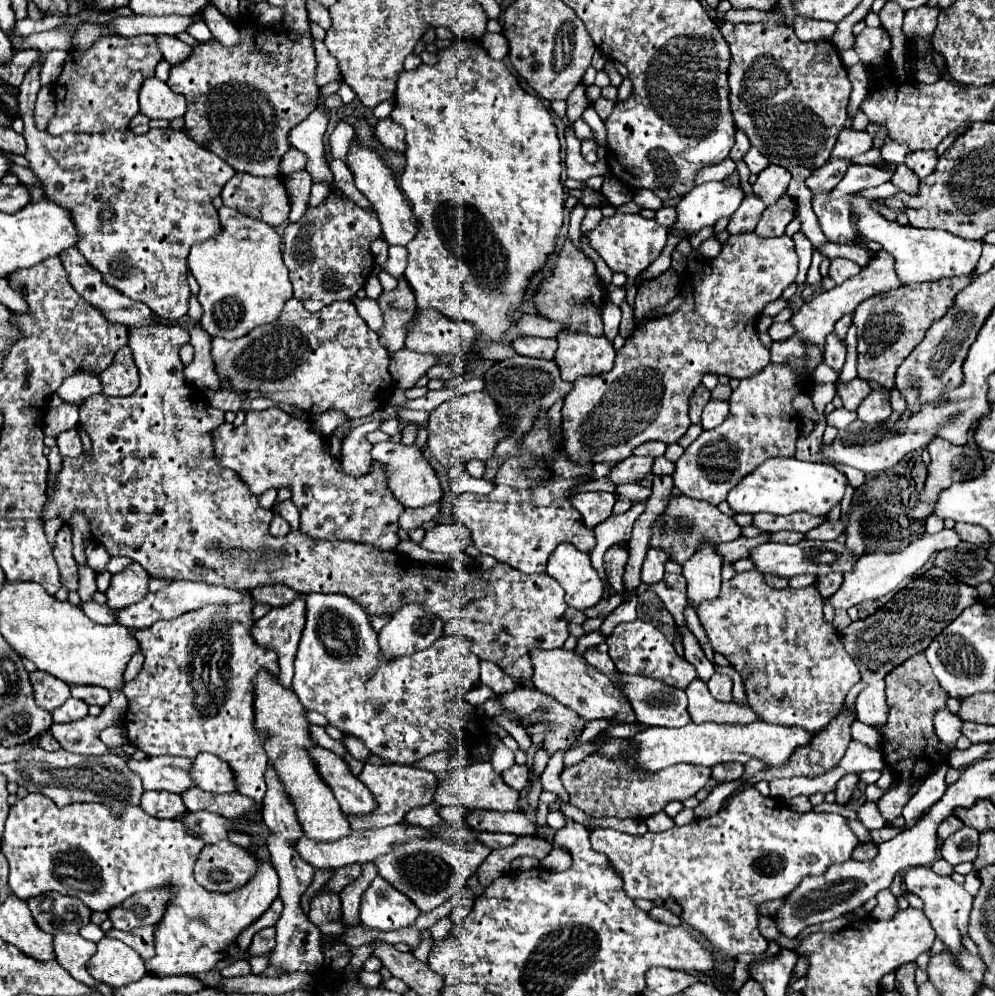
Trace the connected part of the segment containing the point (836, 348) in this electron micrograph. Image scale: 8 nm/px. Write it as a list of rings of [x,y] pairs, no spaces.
[[[832,333],[830,339],[826,339],[826,357],[824,357],[824,363],[828,367],[832,367],[836,373],[840,373],[842,367],[844,367],[844,361],[846,361],[846,347]]]

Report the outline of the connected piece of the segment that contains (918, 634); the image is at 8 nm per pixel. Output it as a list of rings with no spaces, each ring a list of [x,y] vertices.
[[[948,573],[944,579],[924,575],[912,579],[902,591],[898,591],[886,607],[880,607],[874,615],[850,623],[842,633],[842,645],[860,669],[866,687],[856,697],[858,719],[866,725],[880,725],[886,721],[886,697],[884,675],[904,663],[908,657],[924,651],[930,639],[942,631],[952,619],[956,619],[966,607],[978,601],[978,591],[966,583],[952,579]]]

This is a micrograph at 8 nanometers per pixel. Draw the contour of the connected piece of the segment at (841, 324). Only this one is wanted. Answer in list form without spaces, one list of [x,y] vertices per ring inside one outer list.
[[[844,315],[844,317],[842,317],[842,319],[838,319],[838,321],[836,321],[836,325],[834,325],[834,333],[836,333],[836,335],[840,335],[840,339],[842,339],[842,343],[844,343],[844,345],[846,345],[846,331],[848,331],[850,323],[852,323],[852,315]]]

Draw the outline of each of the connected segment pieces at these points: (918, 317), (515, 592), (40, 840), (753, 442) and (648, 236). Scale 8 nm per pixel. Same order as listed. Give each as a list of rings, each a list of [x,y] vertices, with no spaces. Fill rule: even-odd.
[[[968,275],[950,277],[940,279],[938,283],[920,283],[920,289],[902,287],[862,301],[854,313],[858,329],[858,377],[864,381],[876,381],[884,389],[892,389],[898,363],[910,355],[910,351],[924,339],[930,323],[946,313],[954,295],[970,281]]]
[[[70,247],[66,251],[62,251],[60,255],[62,267],[66,269],[68,281],[74,287],[74,291],[78,295],[82,295],[82,299],[90,305],[94,305],[110,323],[124,323],[128,329],[128,347],[132,349],[136,367],[140,367],[140,387],[136,393],[128,395],[128,397],[106,397],[106,395],[92,395],[88,397],[82,405],[80,405],[80,425],[82,429],[88,433],[90,441],[92,441],[92,455],[80,455],[78,459],[64,459],[62,469],[58,473],[58,487],[52,495],[52,499],[44,505],[44,519],[52,519],[56,515],[60,515],[64,521],[70,519],[72,511],[84,511],[86,519],[90,521],[90,531],[92,531],[92,539],[102,543],[106,547],[106,551],[110,555],[124,555],[134,559],[136,563],[140,563],[150,575],[154,577],[170,577],[170,579],[188,579],[188,581],[206,581],[206,583],[222,583],[226,587],[262,587],[262,585],[288,585],[290,589],[298,591],[298,593],[306,593],[306,591],[318,591],[318,593],[342,593],[342,595],[350,595],[352,599],[358,599],[358,603],[362,603],[370,615],[376,613],[392,613],[398,607],[402,607],[404,603],[410,601],[420,601],[428,607],[428,611],[434,611],[434,615],[438,615],[440,619],[444,619],[446,623],[446,635],[464,635],[470,637],[472,641],[476,641],[476,645],[490,645],[492,643],[492,659],[502,663],[502,667],[506,667],[506,671],[510,671],[510,675],[514,675],[518,681],[526,681],[532,677],[532,665],[530,665],[530,655],[528,651],[534,647],[540,649],[554,649],[554,647],[562,647],[566,637],[568,637],[568,629],[566,629],[566,619],[564,619],[564,611],[566,611],[566,601],[562,595],[562,587],[558,587],[558,583],[554,583],[554,579],[550,579],[550,575],[546,573],[538,573],[538,575],[526,575],[506,563],[498,563],[494,569],[490,571],[472,571],[472,569],[460,569],[454,571],[450,567],[442,567],[442,565],[432,565],[432,563],[418,563],[408,559],[406,555],[398,553],[388,553],[388,551],[374,551],[374,547],[366,547],[366,545],[358,545],[358,543],[326,543],[326,541],[316,541],[310,539],[306,535],[302,535],[300,531],[294,531],[292,535],[286,537],[272,537],[268,533],[270,527],[270,519],[272,513],[264,511],[260,505],[256,505],[256,497],[250,495],[246,483],[242,483],[238,479],[238,475],[234,475],[234,471],[228,471],[224,467],[220,467],[214,457],[212,457],[212,443],[210,443],[210,431],[220,427],[224,423],[224,413],[220,409],[210,407],[210,403],[186,381],[184,377],[184,363],[180,361],[180,347],[186,345],[190,341],[190,335],[186,329],[176,327],[176,325],[162,325],[154,319],[150,307],[146,307],[144,303],[132,301],[126,295],[120,295],[120,291],[116,291],[114,287],[110,287],[104,279],[102,273],[98,273],[94,267],[90,267],[86,263],[86,259],[82,259],[82,253],[76,247]]]
[[[28,793],[24,799],[18,799],[14,807],[10,807],[8,821],[2,833],[2,853],[10,861],[8,885],[20,899],[30,899],[52,889],[82,899],[93,912],[107,913],[140,891],[154,891],[166,885],[176,887],[174,899],[168,903],[164,917],[156,923],[156,955],[146,961],[148,973],[156,977],[198,975],[212,971],[214,965],[224,959],[222,955],[226,947],[236,945],[242,931],[250,927],[278,897],[278,875],[274,867],[264,857],[254,853],[252,847],[248,849],[248,853],[256,861],[256,873],[244,887],[232,893],[210,893],[204,887],[196,885],[192,867],[202,847],[204,841],[196,837],[184,825],[182,819],[150,817],[138,805],[126,805],[122,813],[112,813],[112,809],[102,803],[70,803],[66,807],[56,807],[52,799],[48,799],[42,793]]]
[[[768,363],[762,371],[758,371],[752,377],[740,379],[740,385],[732,391],[730,397],[730,415],[724,419],[722,425],[702,431],[698,439],[682,453],[682,457],[676,461],[676,469],[672,473],[676,489],[680,489],[682,495],[692,499],[702,499],[708,503],[722,503],[726,501],[728,491],[740,483],[750,471],[754,471],[762,461],[770,457],[794,457],[796,455],[796,441],[798,441],[798,427],[800,427],[800,415],[792,407],[792,397],[802,393],[804,379],[796,377],[792,369],[786,365],[774,365]]]
[[[612,215],[604,217],[600,225],[590,233],[590,245],[600,253],[600,257],[610,265],[612,271],[624,271],[628,277],[627,303],[633,307],[637,288],[632,285],[632,279],[642,273],[660,253],[662,247],[666,245],[668,239],[668,229],[658,225],[654,219],[644,219],[640,215]]]

